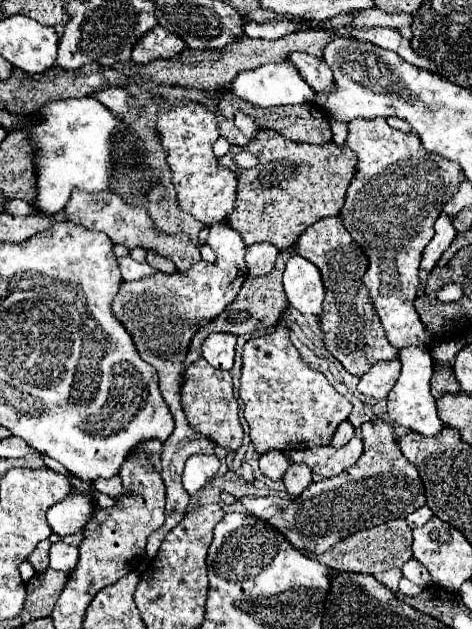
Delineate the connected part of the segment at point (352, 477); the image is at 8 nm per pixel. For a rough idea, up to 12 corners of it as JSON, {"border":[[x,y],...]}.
{"border":[[382,420],[364,454],[294,500],[248,514],[316,554],[424,506],[422,478]]}

